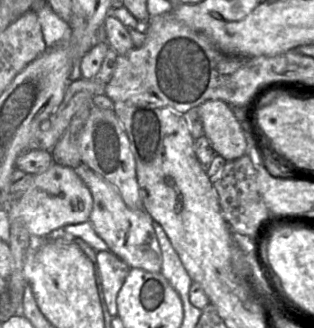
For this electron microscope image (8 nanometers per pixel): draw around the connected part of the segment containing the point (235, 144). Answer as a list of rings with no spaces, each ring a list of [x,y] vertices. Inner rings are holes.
[[[208,100],[197,108],[204,135],[209,139],[216,154],[226,161],[232,161],[247,153],[243,125],[229,104],[222,100]]]

